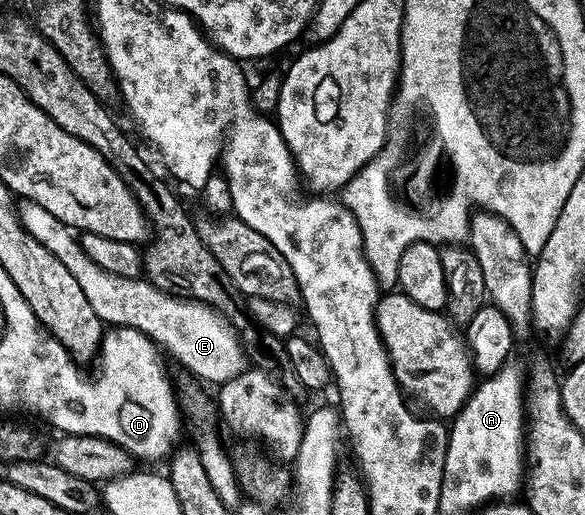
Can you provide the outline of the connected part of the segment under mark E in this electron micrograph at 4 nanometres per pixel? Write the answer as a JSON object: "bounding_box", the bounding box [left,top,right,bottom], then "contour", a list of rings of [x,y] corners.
{"bounding_box":[16,200,248,386],"contour":[[[22,200],[16,208],[18,221],[24,226],[40,246],[47,248],[52,255],[60,258],[68,266],[68,274],[76,278],[88,306],[96,310],[103,325],[114,328],[135,328],[153,340],[167,357],[175,356],[191,377],[207,385],[221,386],[236,378],[247,367],[248,361],[242,351],[240,337],[234,328],[209,304],[198,304],[195,300],[184,300],[168,292],[161,292],[156,285],[145,278],[132,280],[123,276],[108,274],[88,254],[84,254],[82,241],[60,218],[48,214],[44,206],[31,200]]]}

